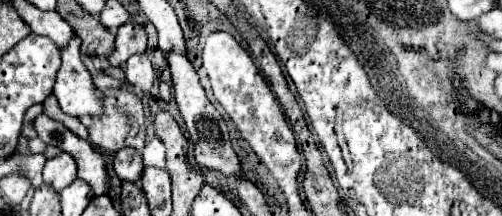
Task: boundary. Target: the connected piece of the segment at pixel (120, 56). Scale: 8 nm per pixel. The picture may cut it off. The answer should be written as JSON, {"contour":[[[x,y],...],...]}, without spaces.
{"contour":[[[126,22],[124,26],[118,28],[116,34],[116,48],[108,56],[110,66],[122,66],[132,54],[140,54],[146,50],[146,32],[142,26],[134,22]]]}

